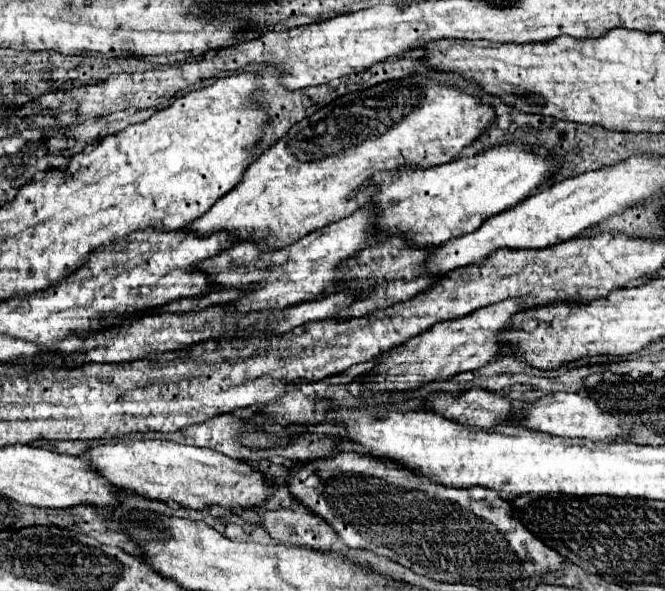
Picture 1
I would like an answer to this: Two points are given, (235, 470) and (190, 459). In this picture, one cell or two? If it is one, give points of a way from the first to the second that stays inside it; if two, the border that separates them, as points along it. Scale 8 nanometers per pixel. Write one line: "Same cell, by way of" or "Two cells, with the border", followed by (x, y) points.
Same cell, by way of (225, 460)

